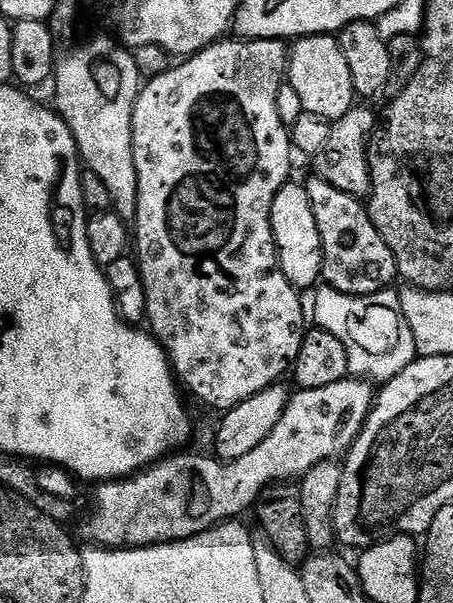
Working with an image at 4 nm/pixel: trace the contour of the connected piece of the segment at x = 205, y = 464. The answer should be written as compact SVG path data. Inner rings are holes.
M347 376L336 384L328 384L328 388L299 389L291 393L288 408L284 408L284 416L280 416L280 421L276 428L272 428L268 440L260 440L258 447L252 448L248 456L240 456L240 460L224 462L214 456L205 458L202 454L178 452L128 478L101 483L95 489L98 491L94 494L90 519L82 526L82 534L87 538L85 541L102 548L162 546L165 542L183 542L185 538L212 530L221 523L241 519L245 510L255 509L262 493L271 486L301 480L309 470L322 462L345 459L364 428L375 397L375 387L369 381L353 376Z

